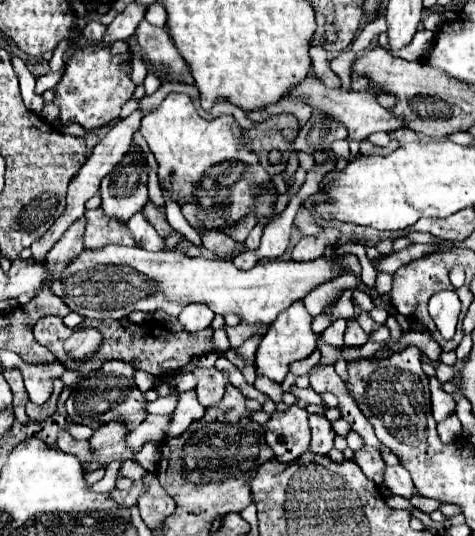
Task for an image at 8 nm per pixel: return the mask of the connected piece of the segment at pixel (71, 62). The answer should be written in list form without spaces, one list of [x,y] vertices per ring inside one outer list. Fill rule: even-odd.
[[[91,48],[75,50],[69,56],[65,64],[65,74],[55,88],[57,90],[55,104],[59,104],[59,110],[61,110],[59,118],[63,122],[77,122],[87,130],[93,130],[103,124],[109,124],[111,120],[117,120],[121,106],[127,100],[131,100],[131,94],[135,90],[135,84],[129,78],[129,70],[119,72],[119,64],[125,58],[127,56],[123,54],[113,56],[109,48],[101,48],[97,52],[93,52]]]

